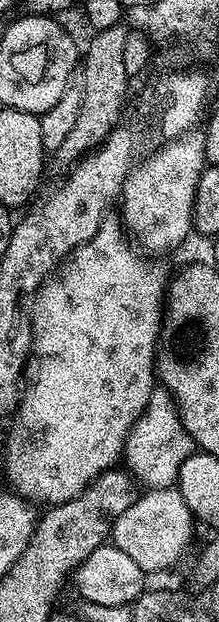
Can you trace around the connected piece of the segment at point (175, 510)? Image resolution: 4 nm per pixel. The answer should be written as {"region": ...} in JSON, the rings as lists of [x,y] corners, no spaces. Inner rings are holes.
{"region":[[[178,488],[148,489],[136,496],[133,504],[119,517],[114,518],[110,540],[125,555],[130,555],[144,571],[151,575],[158,569],[167,569],[183,557],[183,552],[191,545],[191,536],[195,533],[196,522],[191,508],[179,493]],[[192,521],[192,522],[191,522]]]}

